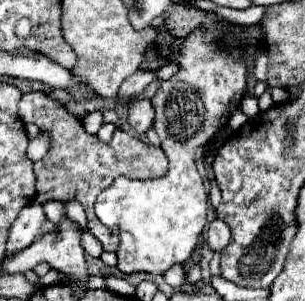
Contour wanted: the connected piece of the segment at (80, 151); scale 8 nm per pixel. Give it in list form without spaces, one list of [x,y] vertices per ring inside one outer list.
[[[33,91],[25,93],[19,101],[19,115],[25,123],[35,123],[41,131],[49,133],[51,147],[47,155],[35,163],[35,177],[37,177],[37,203],[47,203],[49,193],[53,201],[69,203],[79,201],[85,207],[87,213],[87,229],[93,233],[105,251],[117,251],[119,247],[119,235],[117,231],[105,227],[97,215],[95,215],[95,199],[101,191],[111,187],[111,183],[125,175],[129,179],[151,179],[151,177],[163,177],[167,173],[167,155],[161,147],[153,147],[143,143],[139,137],[127,131],[115,131],[113,139],[109,143],[103,143],[97,135],[89,135],[77,117],[73,117],[59,101],[51,99],[45,91]]]

